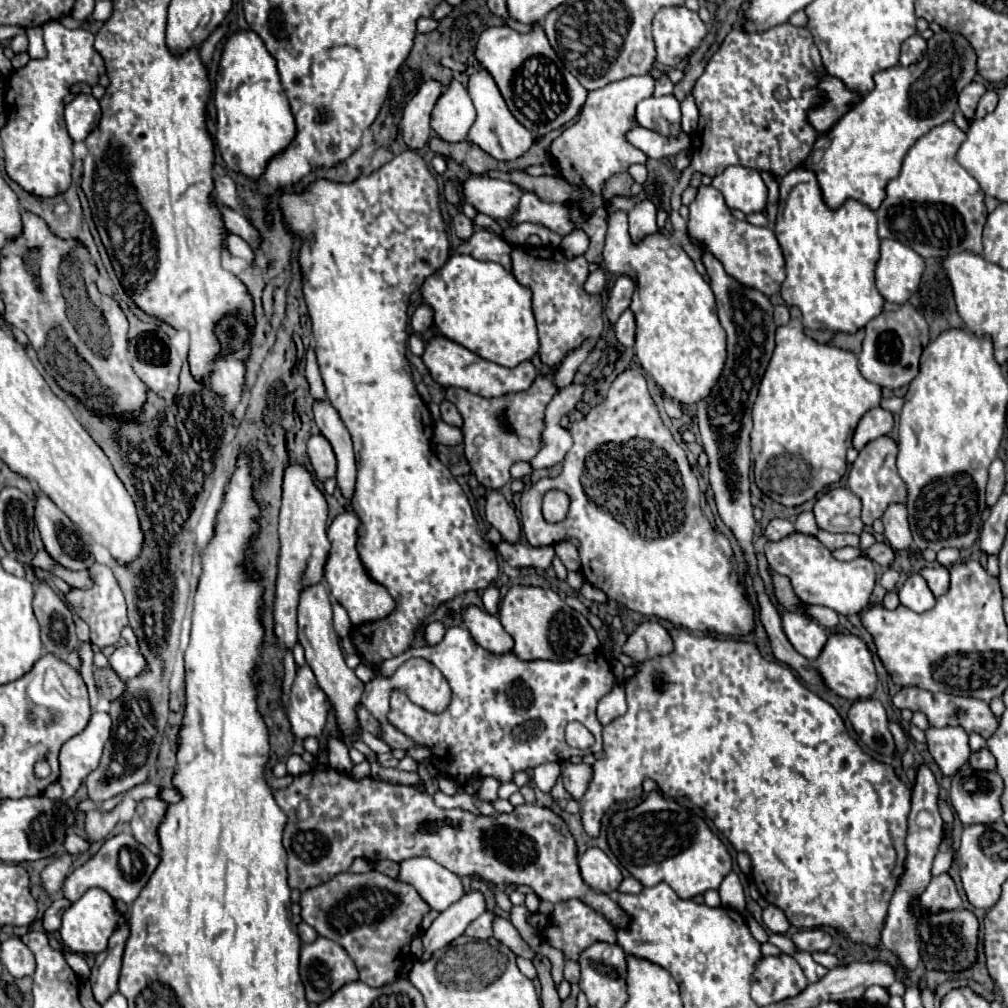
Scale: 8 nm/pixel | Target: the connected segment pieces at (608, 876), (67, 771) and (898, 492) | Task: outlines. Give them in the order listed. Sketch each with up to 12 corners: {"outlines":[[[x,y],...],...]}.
{"outlines":[[[600,848],[578,856],[582,880],[596,892],[612,894],[620,870]],[[94,712],[60,750],[66,802],[98,766],[112,720]],[[868,442],[848,474],[862,522],[906,502],[896,442]]]}

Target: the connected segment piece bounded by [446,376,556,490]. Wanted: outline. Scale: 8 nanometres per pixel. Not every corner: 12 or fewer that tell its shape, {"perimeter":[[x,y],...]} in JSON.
{"perimeter":[[550,378],[500,398],[448,388],[464,456],[486,488],[540,450]]}

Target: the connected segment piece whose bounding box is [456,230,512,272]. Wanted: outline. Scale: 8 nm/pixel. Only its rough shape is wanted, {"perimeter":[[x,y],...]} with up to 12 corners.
{"perimeter":[[478,230],[458,248],[476,260],[512,272],[512,246],[490,230]]}

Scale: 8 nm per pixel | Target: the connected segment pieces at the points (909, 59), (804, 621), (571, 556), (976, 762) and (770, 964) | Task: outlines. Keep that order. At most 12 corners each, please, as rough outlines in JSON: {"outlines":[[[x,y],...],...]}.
{"outlines":[[[920,34],[902,44],[900,66],[912,66],[922,60],[926,40]],[[786,612],[782,628],[796,652],[814,660],[826,630],[800,612]],[[572,542],[554,544],[566,570],[580,570],[578,550]],[[988,748],[974,752],[970,764],[974,770],[994,772],[996,760]],[[764,956],[752,972],[752,1000],[796,996],[808,980],[792,956]]]}

